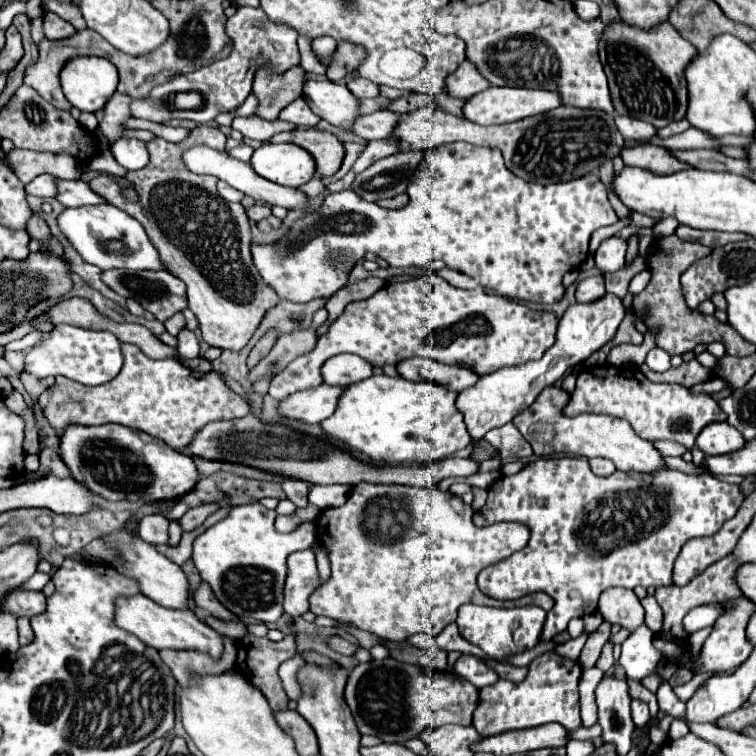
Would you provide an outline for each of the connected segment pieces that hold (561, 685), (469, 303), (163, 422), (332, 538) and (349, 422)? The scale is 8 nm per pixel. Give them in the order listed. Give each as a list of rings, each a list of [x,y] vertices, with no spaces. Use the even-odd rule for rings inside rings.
[[[547,652],[543,656],[537,656],[529,664],[529,672],[523,682],[513,684],[509,680],[497,680],[491,686],[485,686],[479,690],[479,708],[473,716],[473,726],[477,720],[477,732],[487,738],[495,736],[507,730],[521,730],[539,726],[545,722],[567,722],[567,712],[571,712],[573,706],[573,726],[565,726],[569,730],[577,730],[581,726],[579,716],[579,684],[581,678],[581,664],[577,660],[569,660],[559,656],[557,652]],[[569,698],[573,702],[569,704]]]
[[[419,276],[405,282],[387,282],[373,296],[347,304],[343,314],[329,326],[329,330],[323,336],[319,336],[317,348],[307,356],[295,358],[287,370],[283,370],[279,376],[271,380],[269,396],[273,396],[275,400],[283,400],[293,392],[317,388],[321,384],[321,366],[325,364],[325,360],[347,352],[359,354],[373,366],[385,366],[385,364],[395,366],[401,360],[425,356],[443,364],[461,364],[471,368],[477,376],[485,376],[503,366],[515,366],[527,360],[539,360],[547,352],[547,348],[551,348],[555,342],[557,322],[559,320],[553,312],[531,310],[519,302],[483,290],[463,290],[451,286],[441,276]]]
[[[121,342],[123,368],[121,372],[101,386],[83,386],[75,380],[57,376],[57,384],[47,388],[37,404],[61,436],[67,426],[101,426],[101,424],[123,424],[143,430],[167,446],[181,450],[187,448],[195,434],[215,420],[235,420],[249,414],[249,404],[235,394],[225,378],[217,372],[195,374],[177,360],[151,360],[135,344]]]
[[[357,484],[353,488],[353,494],[347,498],[347,502],[339,508],[327,508],[319,514],[319,518],[315,520],[315,526],[317,526],[317,540],[327,548],[329,552],[329,560],[331,560],[331,576],[329,580],[319,586],[309,602],[311,602],[311,612],[313,614],[323,614],[323,616],[329,616],[333,620],[341,620],[341,622],[349,622],[349,624],[355,624],[357,628],[361,630],[367,630],[371,634],[377,634],[379,638],[383,640],[405,640],[417,632],[425,632],[429,636],[437,636],[447,624],[455,622],[457,620],[457,610],[459,606],[463,604],[481,604],[481,606],[497,606],[497,608],[521,608],[521,606],[539,606],[543,608],[545,612],[549,612],[553,608],[553,600],[547,596],[547,594],[529,594],[525,598],[519,598],[515,602],[499,602],[495,598],[489,598],[485,594],[479,592],[477,588],[477,574],[481,568],[489,566],[491,562],[501,562],[503,558],[507,558],[507,554],[513,554],[513,552],[519,552],[521,548],[525,548],[527,540],[529,540],[529,532],[527,528],[523,528],[523,524],[509,524],[509,522],[499,522],[499,524],[493,524],[493,526],[487,526],[487,528],[477,528],[473,524],[473,510],[471,506],[463,504],[457,496],[451,496],[449,492],[441,492],[437,488],[413,488],[413,486],[393,486],[393,484]]]
[[[371,376],[359,380],[355,384],[345,386],[343,394],[337,400],[335,412],[321,422],[321,430],[329,438],[341,440],[345,446],[351,448],[353,456],[365,458],[373,466],[409,466],[409,464],[431,464],[453,456],[457,450],[463,450],[471,444],[469,432],[463,422],[463,414],[455,406],[457,394],[441,384],[431,382],[407,382],[405,378],[397,376]]]

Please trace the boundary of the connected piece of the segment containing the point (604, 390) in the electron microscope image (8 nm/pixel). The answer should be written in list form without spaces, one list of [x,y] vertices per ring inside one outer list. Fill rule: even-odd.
[[[595,366],[585,368],[577,376],[577,386],[569,404],[563,408],[565,416],[577,416],[583,412],[607,414],[623,418],[631,424],[635,434],[643,440],[673,440],[685,448],[693,448],[699,432],[711,422],[723,422],[727,416],[709,394],[691,394],[685,386],[677,384],[653,384],[637,366]]]

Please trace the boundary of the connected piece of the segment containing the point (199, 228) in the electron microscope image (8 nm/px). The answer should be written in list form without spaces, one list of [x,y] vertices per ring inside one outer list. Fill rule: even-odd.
[[[211,126],[193,128],[191,136],[179,144],[171,144],[163,138],[147,142],[151,154],[149,164],[125,176],[139,192],[139,202],[135,204],[125,200],[121,196],[121,186],[107,176],[91,180],[89,186],[103,200],[143,224],[167,272],[185,282],[189,310],[199,318],[203,340],[223,350],[241,350],[257,330],[265,312],[273,308],[279,298],[275,290],[263,282],[253,264],[251,228],[245,208],[219,196],[215,176],[193,174],[183,162],[183,152],[187,148],[209,146],[225,152],[225,142],[227,136]],[[153,180],[161,180],[161,184]]]

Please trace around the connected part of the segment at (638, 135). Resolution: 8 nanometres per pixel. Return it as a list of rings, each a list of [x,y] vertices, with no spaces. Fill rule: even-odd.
[[[615,116],[615,124],[625,140],[649,140],[657,134],[657,130],[651,124],[629,116]]]

